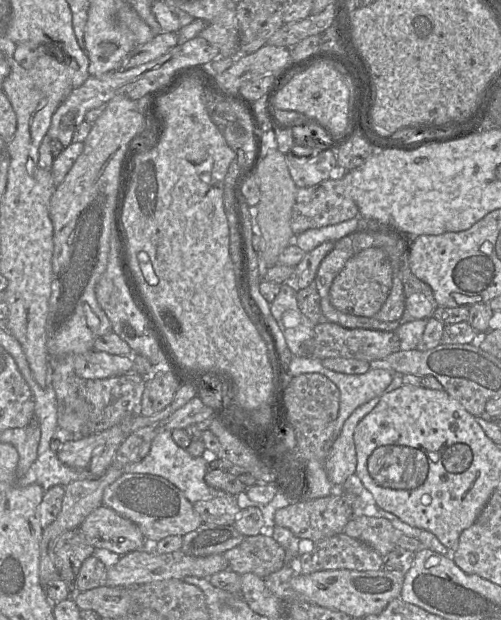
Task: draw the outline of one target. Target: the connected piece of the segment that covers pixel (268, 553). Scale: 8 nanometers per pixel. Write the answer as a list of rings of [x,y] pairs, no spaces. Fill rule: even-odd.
[[[259,534],[245,537],[236,547],[224,554],[228,562],[228,569],[240,575],[252,573],[264,579],[268,575],[280,570],[287,562],[287,554],[270,534]]]

